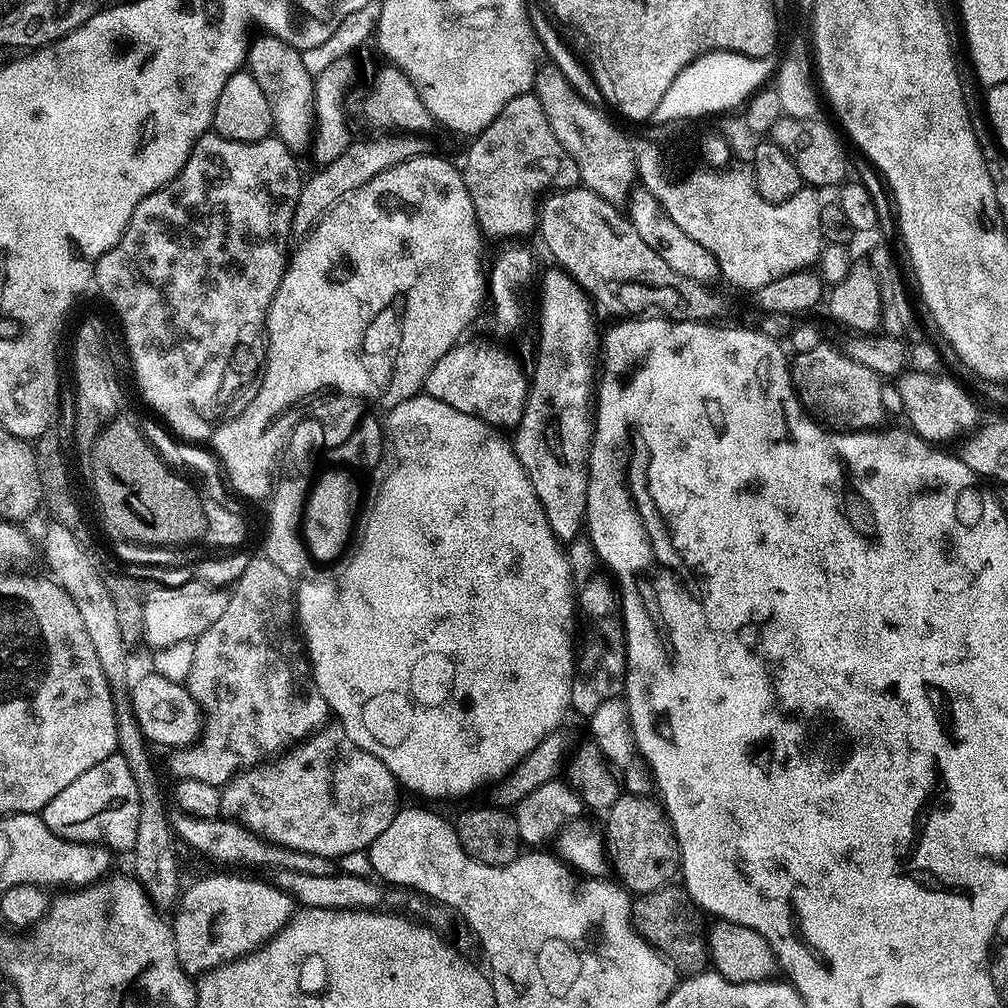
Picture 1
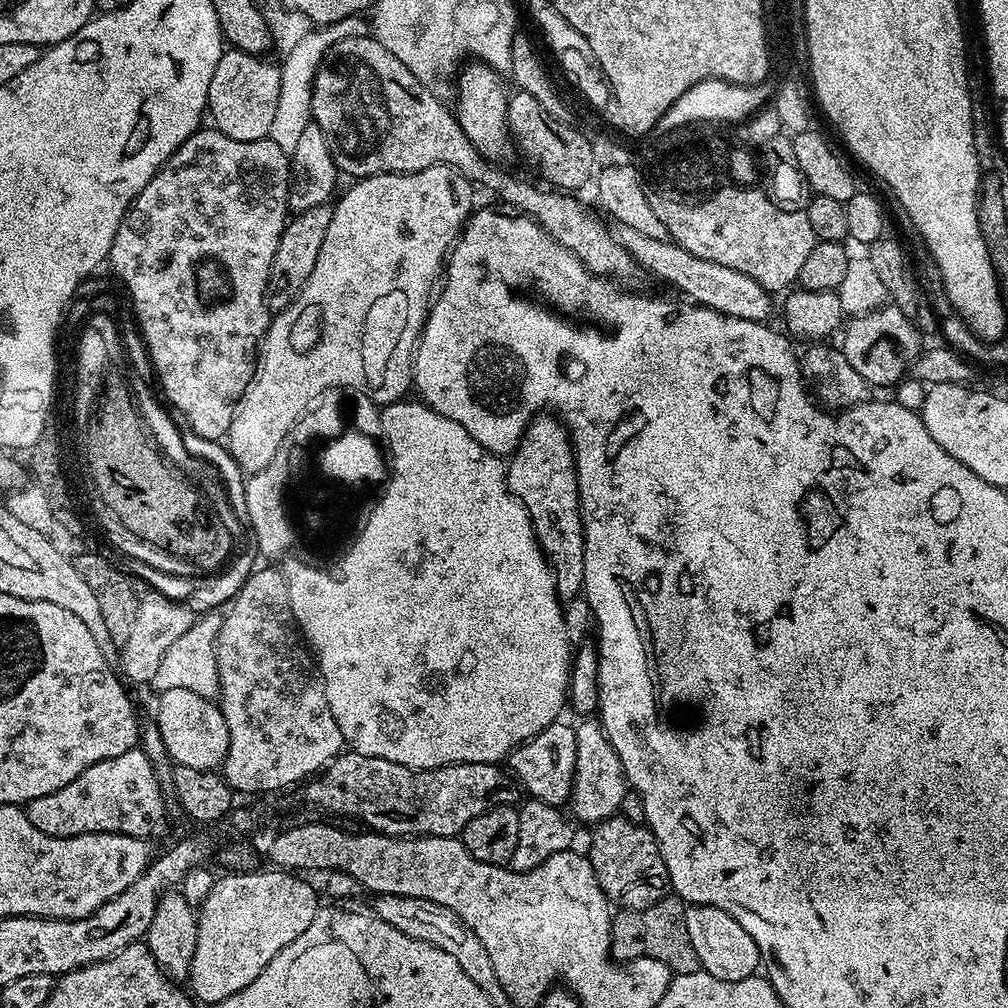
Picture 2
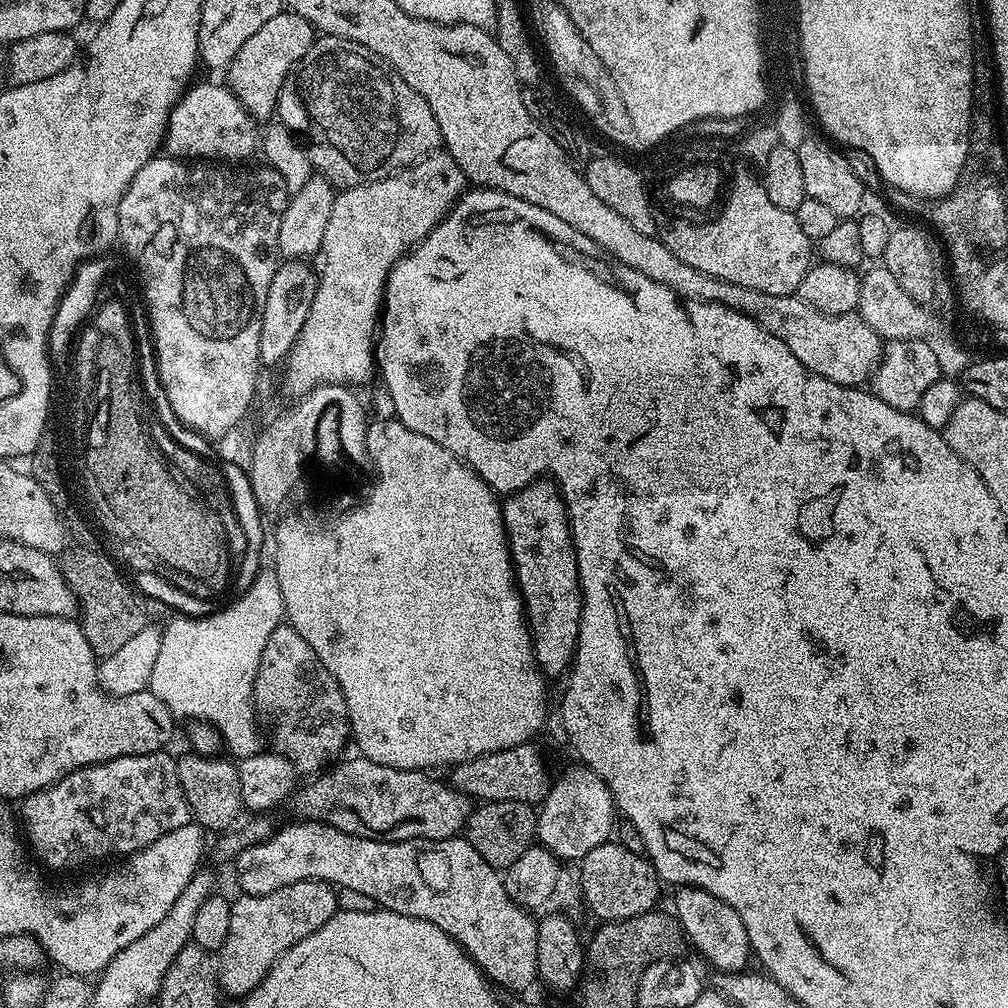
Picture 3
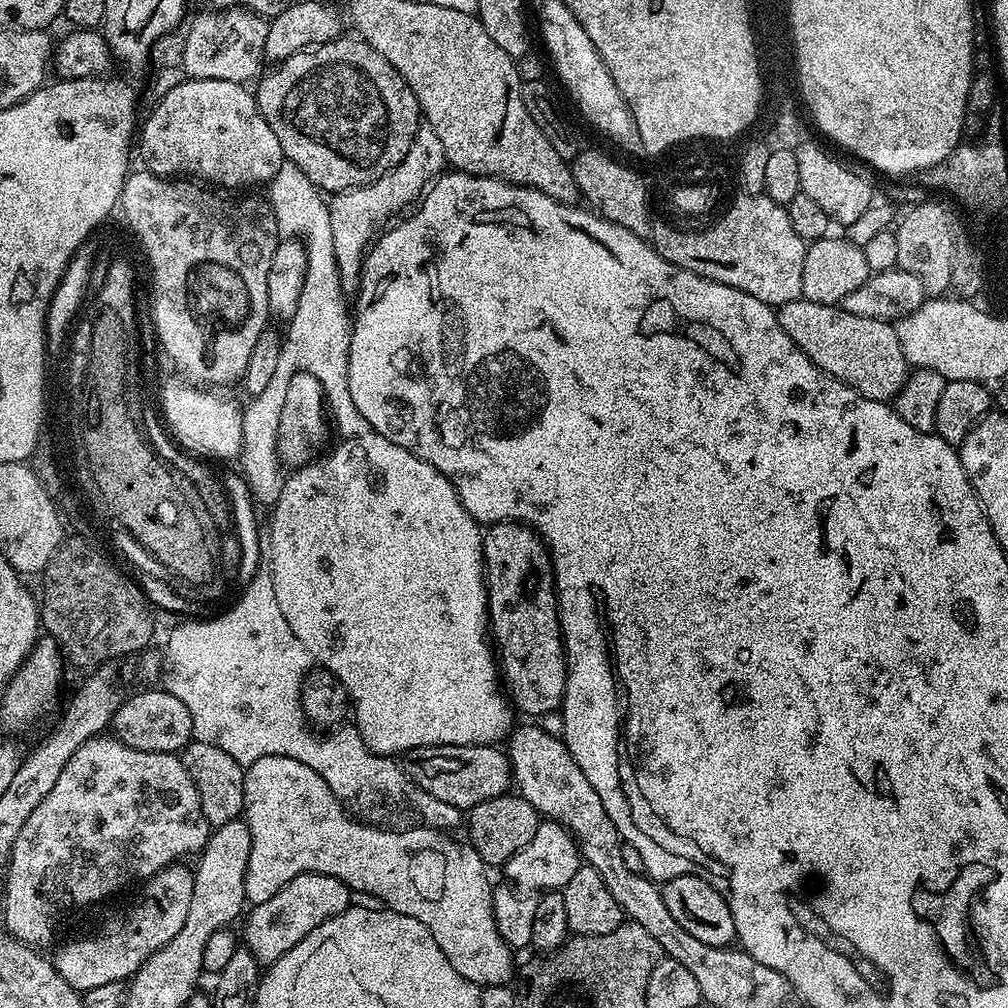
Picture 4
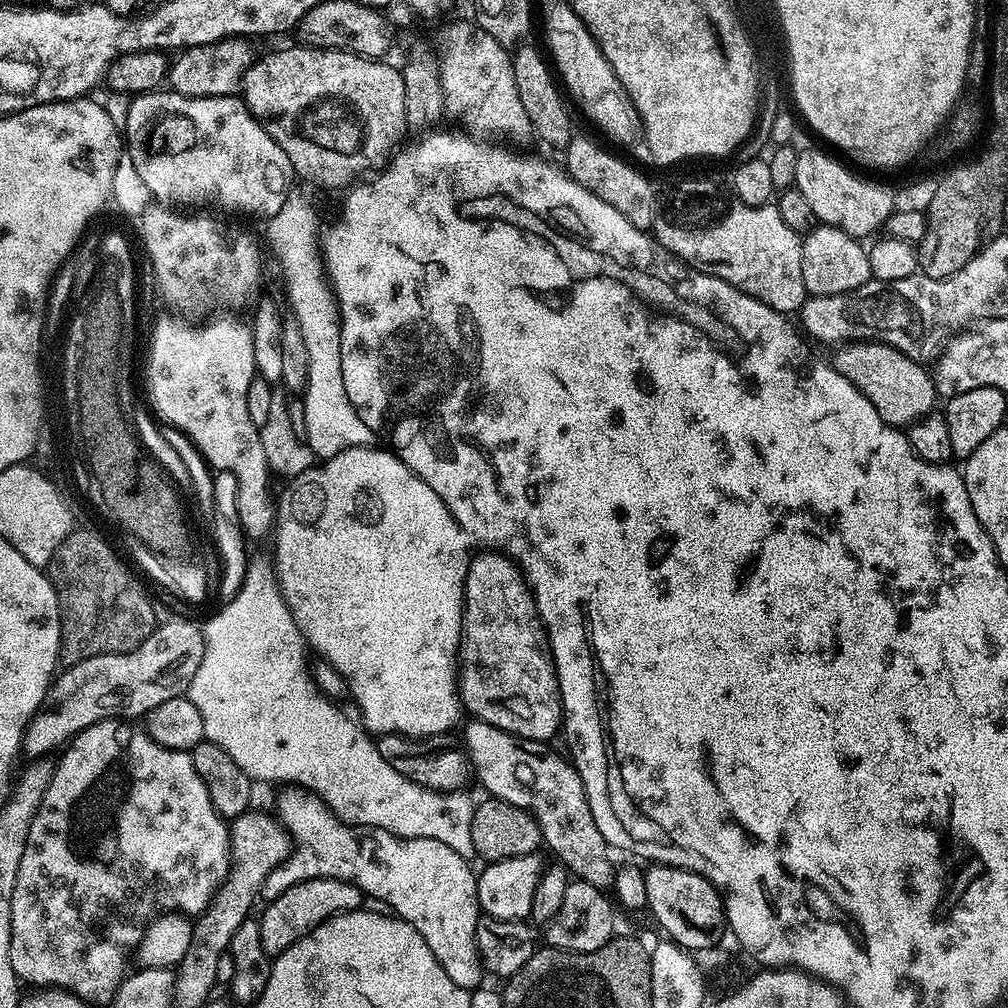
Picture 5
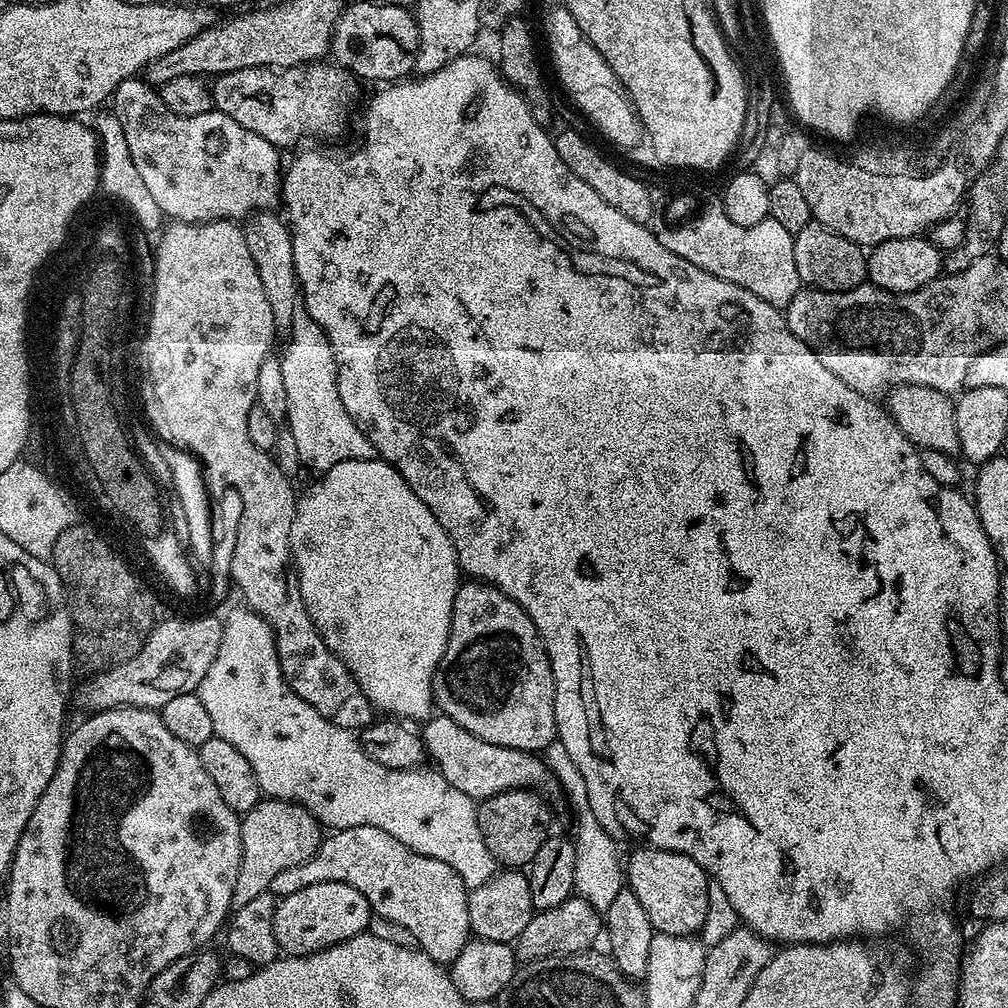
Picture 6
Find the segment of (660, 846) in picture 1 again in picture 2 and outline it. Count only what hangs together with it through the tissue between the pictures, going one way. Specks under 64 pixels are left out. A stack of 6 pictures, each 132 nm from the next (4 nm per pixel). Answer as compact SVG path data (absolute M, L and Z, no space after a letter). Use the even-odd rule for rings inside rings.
M617 814L601 820L593 832L596 833L592 836L592 845L586 848L586 855L592 861L592 869L602 890L613 905L621 909L642 910L664 899L670 888L668 871L651 828Z

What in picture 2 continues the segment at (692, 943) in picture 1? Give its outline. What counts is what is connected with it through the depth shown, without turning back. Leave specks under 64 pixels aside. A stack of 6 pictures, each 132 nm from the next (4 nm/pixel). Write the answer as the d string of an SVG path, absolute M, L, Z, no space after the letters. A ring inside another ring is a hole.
M675 894L665 895L663 900L654 902L642 910L625 908L617 911L612 918L612 959L617 962L654 958L668 965L673 974L701 971L698 954L690 946L690 933L686 931L685 901Z

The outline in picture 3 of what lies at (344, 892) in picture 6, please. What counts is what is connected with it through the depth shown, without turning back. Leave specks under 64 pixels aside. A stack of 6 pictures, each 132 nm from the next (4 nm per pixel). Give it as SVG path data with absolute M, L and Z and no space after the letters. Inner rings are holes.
M299 880L265 896L237 897L231 901L229 933L218 951L218 984L232 998L247 997L282 953L314 934L318 926L326 926L338 910L337 889L322 880Z

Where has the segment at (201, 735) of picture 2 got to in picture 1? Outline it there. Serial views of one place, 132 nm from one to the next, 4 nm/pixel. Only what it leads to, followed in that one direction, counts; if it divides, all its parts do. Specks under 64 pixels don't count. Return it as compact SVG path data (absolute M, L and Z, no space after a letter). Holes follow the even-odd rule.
M155 674L144 676L133 683L130 697L136 721L145 739L153 745L165 744L168 750L179 750L199 741L202 735L202 713L196 699L188 693L187 687L176 678L162 678Z

